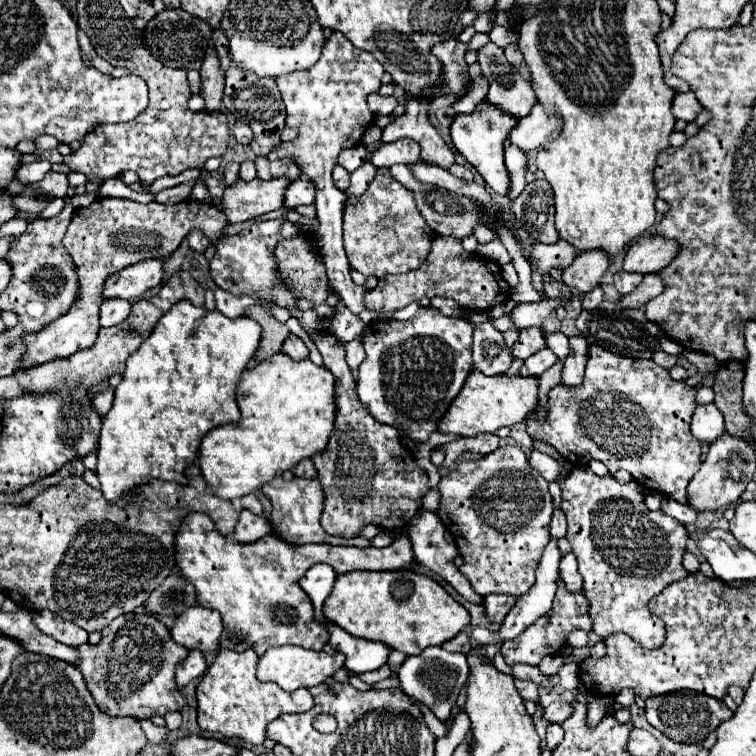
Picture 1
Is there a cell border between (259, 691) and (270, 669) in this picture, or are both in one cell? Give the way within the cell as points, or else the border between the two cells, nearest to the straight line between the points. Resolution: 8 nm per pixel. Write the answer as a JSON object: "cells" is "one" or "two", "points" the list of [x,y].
{"cells":"two","points":[[260,657],[256,667],[256,675],[261,682],[278,684],[287,692],[294,692],[299,688],[309,689]]}

